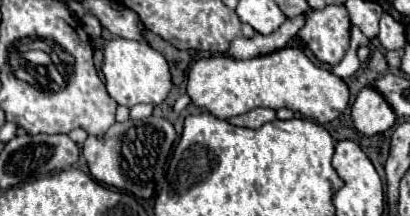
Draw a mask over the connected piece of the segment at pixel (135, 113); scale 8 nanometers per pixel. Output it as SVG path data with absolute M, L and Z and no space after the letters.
M137 104L137 106L131 106L131 108L129 108L129 118L131 118L131 120L147 118L147 116L151 116L151 112L153 112L153 106L147 106L147 104Z

